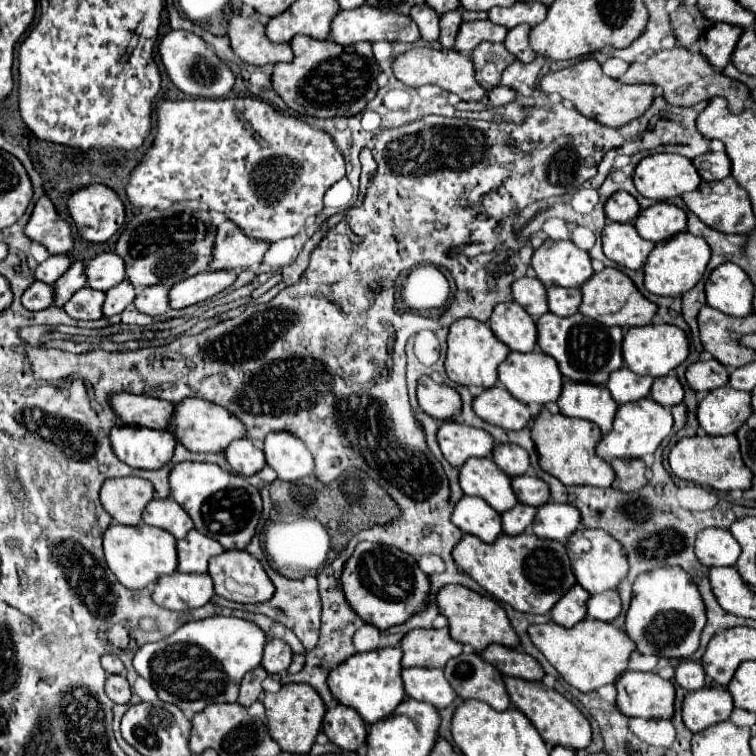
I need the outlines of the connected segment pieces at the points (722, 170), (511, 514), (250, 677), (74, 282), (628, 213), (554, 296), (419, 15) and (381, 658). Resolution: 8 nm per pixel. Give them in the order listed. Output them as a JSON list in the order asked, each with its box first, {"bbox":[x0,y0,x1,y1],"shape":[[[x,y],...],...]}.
[{"bbox":[693,152,731,176],"shape":[[[707,152],[693,160],[699,176],[723,176],[731,174],[731,162],[725,152]]]},{"bbox":[501,504,537,536],"shape":[[[517,504],[509,512],[503,512],[501,514],[503,532],[515,536],[515,534],[521,534],[521,532],[529,530],[531,522],[535,520],[535,512],[537,512],[537,508],[535,506],[527,506],[527,504]]]},{"bbox":[239,666,267,708],"shape":[[[259,666],[255,670],[251,670],[249,674],[245,674],[245,678],[241,680],[241,688],[239,688],[239,704],[249,708],[255,700],[259,700],[263,696],[263,688],[261,682],[267,678],[267,672]]]},{"bbox":[53,260,85,308],"shape":[[[79,260],[71,264],[71,268],[53,284],[53,290],[55,290],[53,306],[63,308],[65,302],[83,286],[85,286],[85,262]]]},{"bbox":[605,192,639,222],"shape":[[[615,192],[605,204],[605,214],[613,222],[631,222],[639,214],[639,202],[627,192]]]},{"bbox":[549,288,581,316],"shape":[[[549,288],[549,310],[557,316],[571,316],[579,310],[581,304],[581,290],[579,288]]]},{"bbox":[409,4,439,42],"shape":[[[427,4],[413,6],[409,18],[419,26],[423,40],[433,42],[439,38],[439,14],[433,8],[429,8]]]},{"bbox":[327,646,407,724],"shape":[[[399,646],[353,654],[341,666],[329,672],[327,682],[335,700],[355,708],[367,724],[373,724],[389,716],[389,712],[393,712],[393,708],[397,708],[397,704],[401,704],[401,700],[407,698],[405,686],[401,684],[401,670],[403,670],[401,658],[403,658],[403,652]]]}]

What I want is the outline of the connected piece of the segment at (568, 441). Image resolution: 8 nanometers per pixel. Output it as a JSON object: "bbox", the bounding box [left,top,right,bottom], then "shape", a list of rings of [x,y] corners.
{"bbox":[531,410,615,486],"shape":[[[543,410],[531,428],[531,438],[539,454],[539,466],[551,476],[559,478],[565,486],[583,484],[583,486],[611,486],[615,472],[609,462],[595,454],[595,446],[601,440],[601,430],[597,424],[579,418],[565,418],[563,414],[549,414]]]}

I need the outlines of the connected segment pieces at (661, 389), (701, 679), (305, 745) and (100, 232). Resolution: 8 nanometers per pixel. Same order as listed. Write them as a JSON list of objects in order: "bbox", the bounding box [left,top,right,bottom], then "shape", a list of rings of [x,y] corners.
[{"bbox":[651,376,683,408],"shape":[[[661,376],[653,382],[651,398],[665,408],[671,408],[683,400],[683,386],[675,376]]]},{"bbox":[675,660,705,692],"shape":[[[681,660],[677,666],[675,666],[675,682],[693,692],[693,690],[699,690],[705,686],[705,670],[701,666],[701,662],[697,660]]]},{"bbox":[263,682,325,754],"shape":[[[289,682],[289,684],[283,684],[277,694],[265,694],[263,704],[267,714],[269,734],[275,742],[279,742],[281,750],[291,754],[309,754],[315,742],[315,736],[321,730],[321,722],[325,714],[325,704],[321,696],[315,692],[315,688],[309,684]]]},{"bbox":[67,184,125,244],"shape":[[[103,184],[87,186],[71,194],[67,212],[75,222],[79,236],[93,244],[107,242],[125,220],[125,208],[119,196]]]}]

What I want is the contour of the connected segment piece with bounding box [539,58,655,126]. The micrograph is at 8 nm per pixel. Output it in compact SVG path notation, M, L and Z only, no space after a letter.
M593 58L581 60L575 66L549 72L539 82L541 92L545 94L559 94L563 100L571 100L573 106L587 118L597 120L605 126L623 126L631 120L639 118L655 98L653 84L621 84L615 78L609 78L601 72L601 64Z

